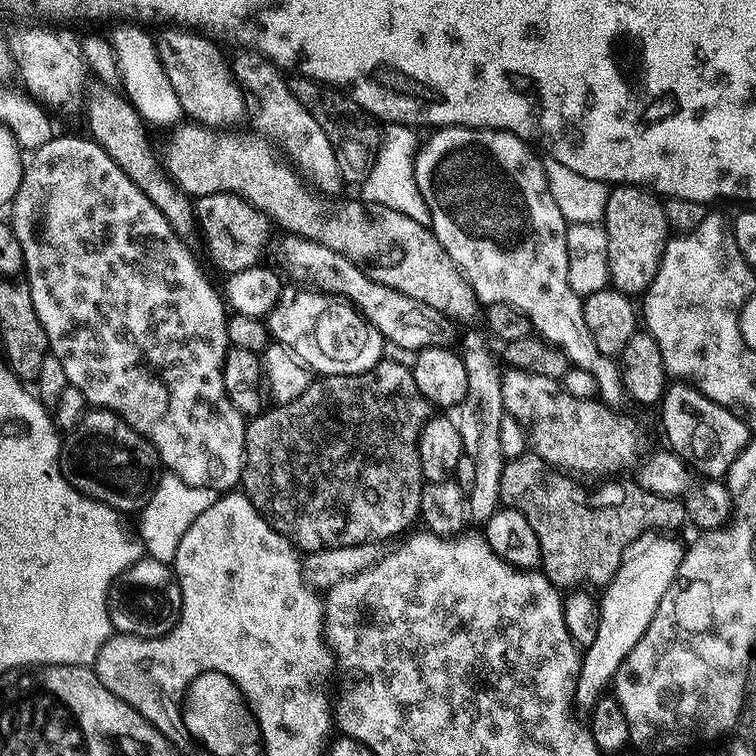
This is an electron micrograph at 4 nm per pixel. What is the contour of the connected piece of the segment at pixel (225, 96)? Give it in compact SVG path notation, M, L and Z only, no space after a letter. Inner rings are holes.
M169 28L172 28L169 32L155 37L156 52L166 70L166 78L170 78L170 86L174 86L174 94L178 94L181 113L201 125L235 125L235 120L244 112L245 93L236 83L226 56L224 60L220 53L216 45L219 43L196 30Z

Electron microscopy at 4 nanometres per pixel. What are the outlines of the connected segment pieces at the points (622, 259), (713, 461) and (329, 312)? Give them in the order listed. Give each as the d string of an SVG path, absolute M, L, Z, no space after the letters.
M626 184L613 187L608 193L602 223L608 239L611 287L629 298L639 297L654 282L670 239L668 219L661 197L644 186Z
M687 382L669 383L658 411L664 423L664 436L668 439L667 447L704 478L727 477L730 466L750 442L748 426L743 420L739 420L729 408L703 396Z
M320 291L298 292L281 295L266 317L267 329L275 343L288 347L309 369L324 368L320 370L325 376L362 374L382 359L386 340L355 305Z

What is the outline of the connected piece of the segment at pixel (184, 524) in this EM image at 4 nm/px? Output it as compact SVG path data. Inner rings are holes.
M165 471L160 477L154 494L150 494L150 502L140 509L140 532L138 539L143 551L151 559L171 565L178 554L178 542L182 542L182 534L190 530L190 525L198 519L198 514L203 514L209 506L214 506L217 492L206 486L190 486L182 482L173 472Z

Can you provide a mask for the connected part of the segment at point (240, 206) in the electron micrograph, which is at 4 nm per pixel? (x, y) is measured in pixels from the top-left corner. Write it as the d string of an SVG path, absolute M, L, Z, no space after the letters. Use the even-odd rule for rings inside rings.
M218 192L199 197L195 201L196 224L204 235L204 244L208 247L208 256L224 271L224 274L236 273L249 268L260 260L260 220L261 213L252 207L243 197L233 192Z

